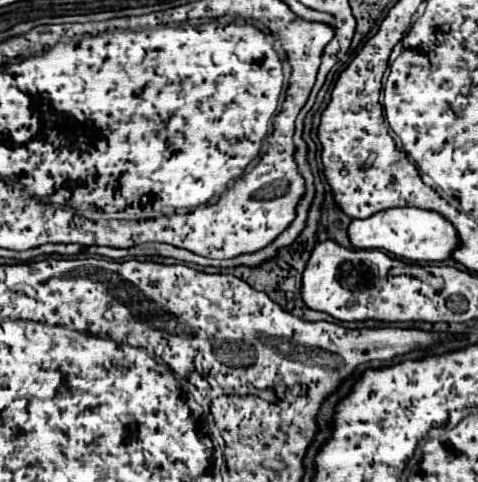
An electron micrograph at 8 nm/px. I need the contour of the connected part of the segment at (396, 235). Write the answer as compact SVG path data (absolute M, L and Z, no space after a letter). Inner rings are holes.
M407 207L385 209L367 219L353 219L347 227L347 235L357 249L381 249L409 261L445 261L457 243L455 227L451 227L439 213Z

